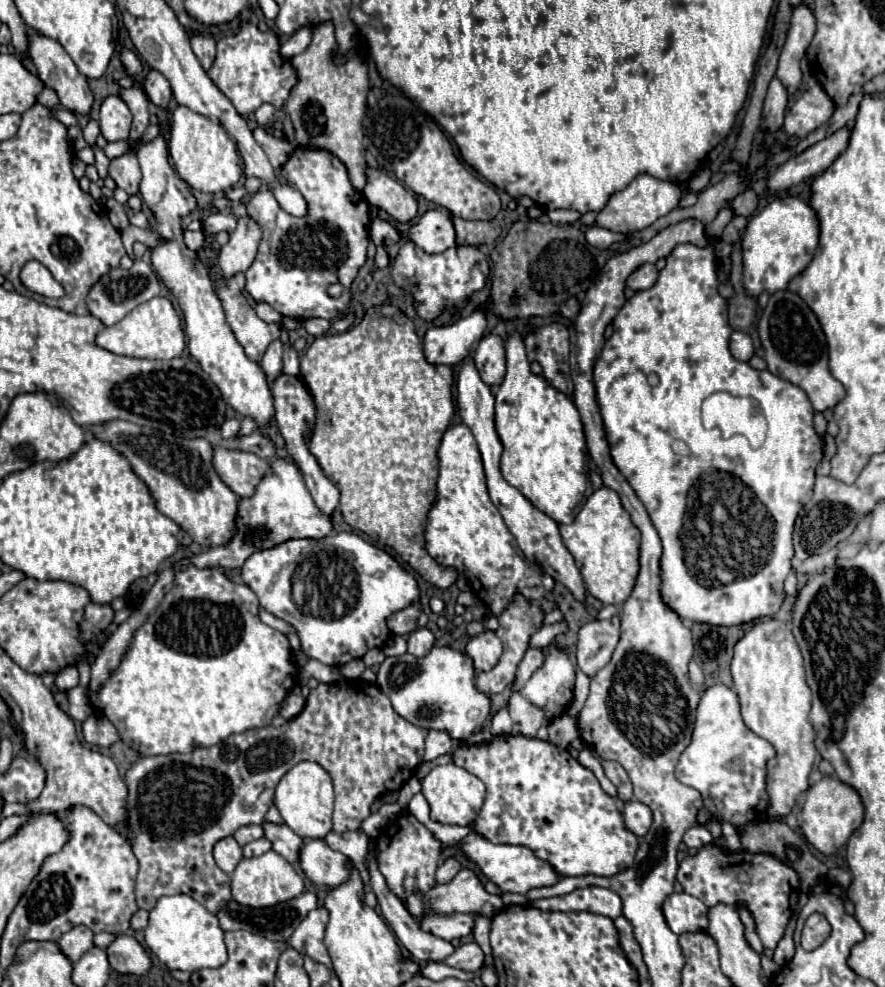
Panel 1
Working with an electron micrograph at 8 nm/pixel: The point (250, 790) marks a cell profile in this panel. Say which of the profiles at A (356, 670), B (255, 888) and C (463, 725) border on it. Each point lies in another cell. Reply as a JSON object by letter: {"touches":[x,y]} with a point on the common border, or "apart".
{"A":{"touches":[351,678]},"B":{"touches":[229,886]},"C":{"touches":[396,711]}}

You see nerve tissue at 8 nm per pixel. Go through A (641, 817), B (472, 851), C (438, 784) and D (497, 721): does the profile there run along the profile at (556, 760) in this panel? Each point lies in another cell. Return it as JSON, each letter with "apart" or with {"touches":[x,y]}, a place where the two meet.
{"A":{"touches":[625,825]},"B":{"touches":[520,845]},"C":{"touches":[480,781]},"D":{"touches":[502,734]}}

